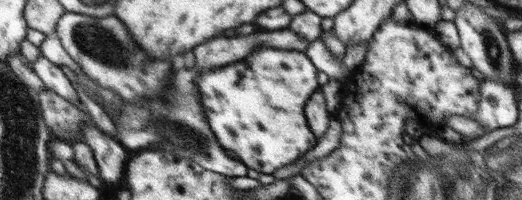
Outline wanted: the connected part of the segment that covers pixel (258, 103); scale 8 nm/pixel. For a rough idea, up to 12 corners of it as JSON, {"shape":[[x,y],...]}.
{"shape":[[305,53],[196,74],[219,144],[273,174],[317,144]]}

